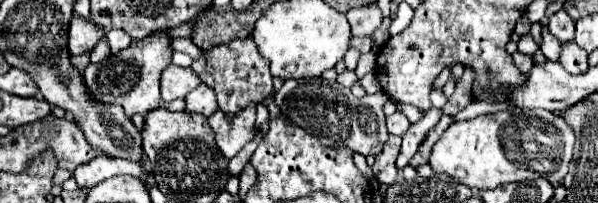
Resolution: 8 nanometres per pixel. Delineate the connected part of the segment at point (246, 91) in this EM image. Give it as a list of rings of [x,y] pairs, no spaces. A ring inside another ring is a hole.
[[[252,38],[232,40],[226,44],[214,46],[214,48],[202,52],[202,56],[198,60],[194,60],[190,68],[202,80],[202,84],[206,84],[208,88],[212,88],[216,92],[218,110],[222,110],[224,114],[238,114],[250,102],[256,102],[256,104],[264,102],[274,90],[270,62],[266,62],[266,58],[260,56]]]

